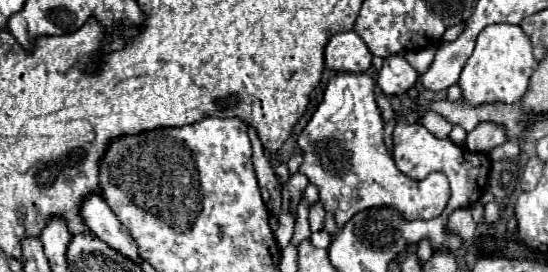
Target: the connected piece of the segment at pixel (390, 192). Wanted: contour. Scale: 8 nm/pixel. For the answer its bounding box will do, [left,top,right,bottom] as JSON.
[298,72,450,228]

